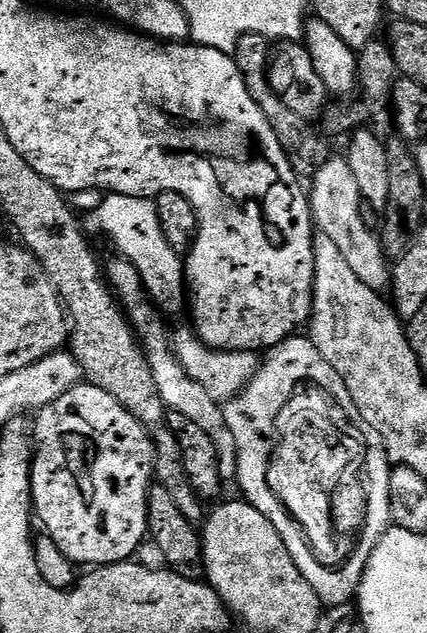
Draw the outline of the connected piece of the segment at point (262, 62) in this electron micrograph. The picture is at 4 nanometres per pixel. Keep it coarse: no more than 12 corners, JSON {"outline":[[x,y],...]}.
{"outline":[[245,33],[232,56],[286,148],[312,179],[331,142],[272,91],[271,38]]}

